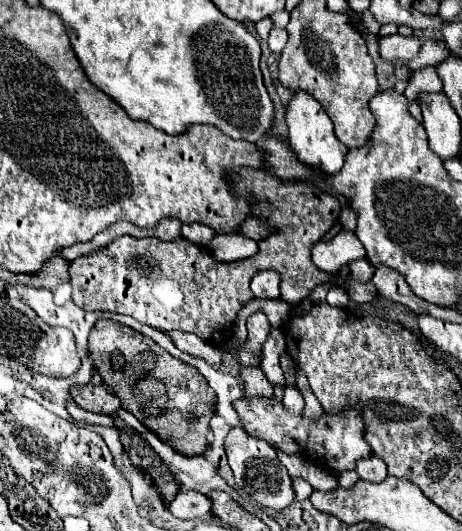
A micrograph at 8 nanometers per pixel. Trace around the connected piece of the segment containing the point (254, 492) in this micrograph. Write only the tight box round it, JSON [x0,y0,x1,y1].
[226,427,294,511]

